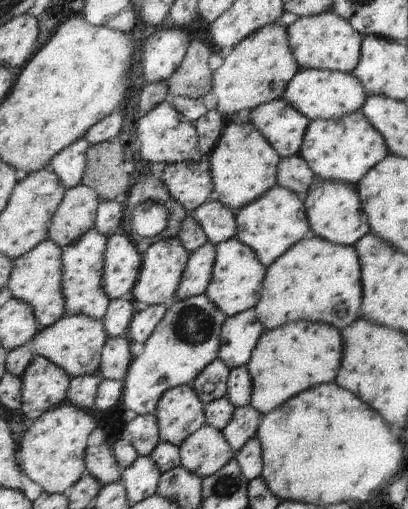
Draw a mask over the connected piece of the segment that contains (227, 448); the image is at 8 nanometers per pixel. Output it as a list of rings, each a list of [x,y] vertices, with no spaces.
[[[202,426],[180,446],[182,465],[205,478],[219,472],[237,453],[222,430]]]

